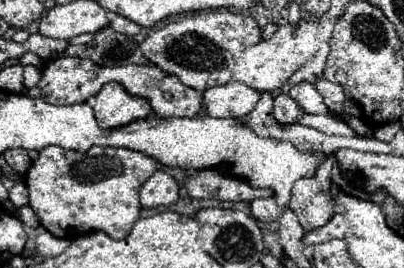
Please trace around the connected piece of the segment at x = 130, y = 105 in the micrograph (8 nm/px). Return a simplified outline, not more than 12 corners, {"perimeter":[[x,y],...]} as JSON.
{"perimeter":[[118,82],[90,100],[102,128],[146,118],[152,108]]}

